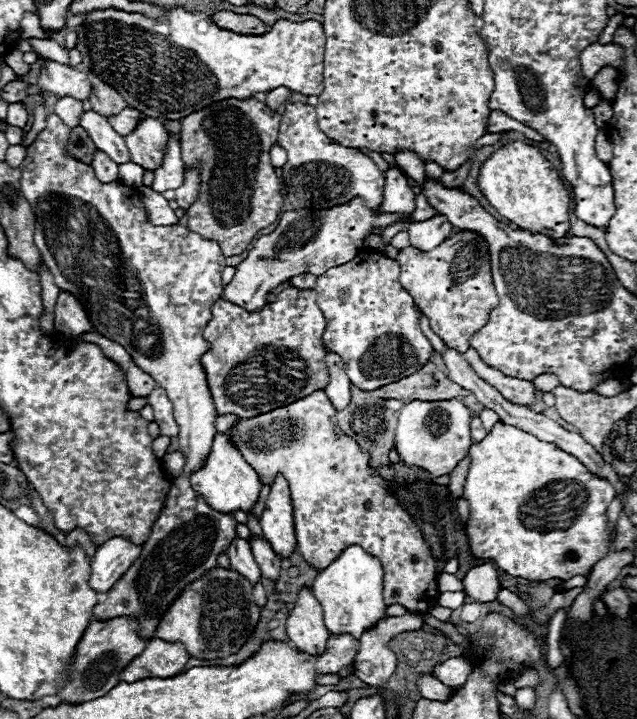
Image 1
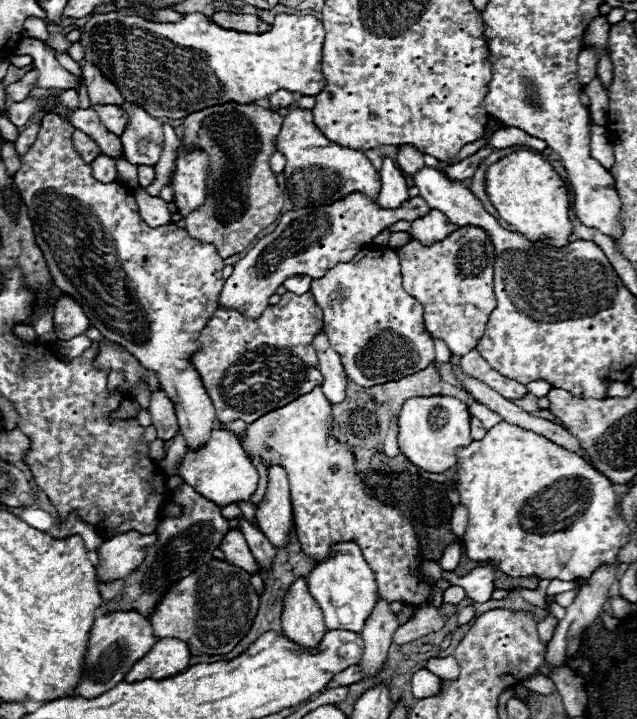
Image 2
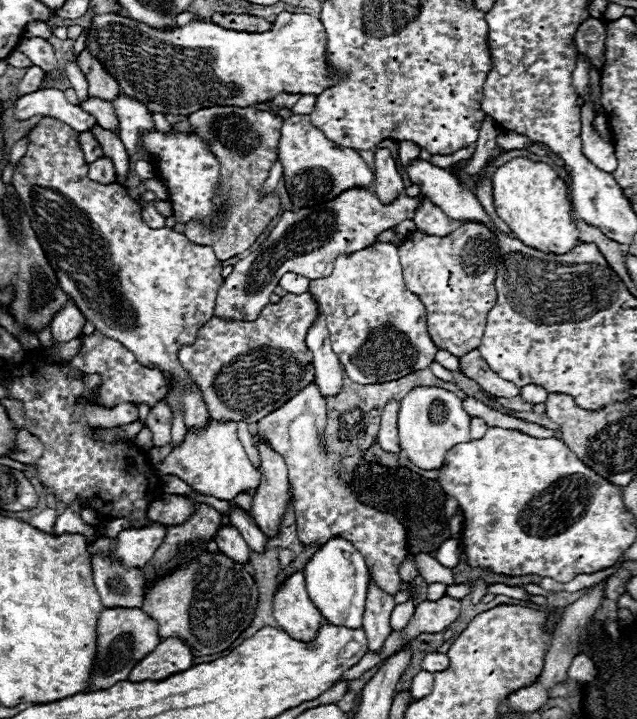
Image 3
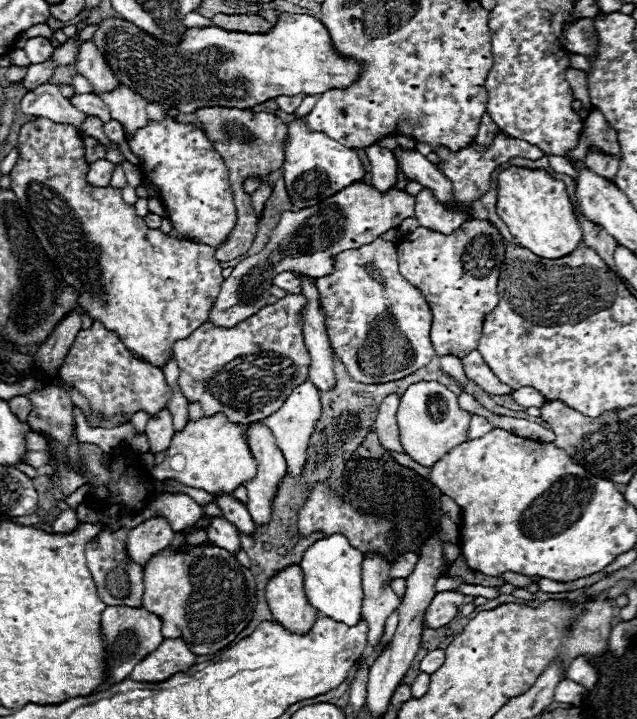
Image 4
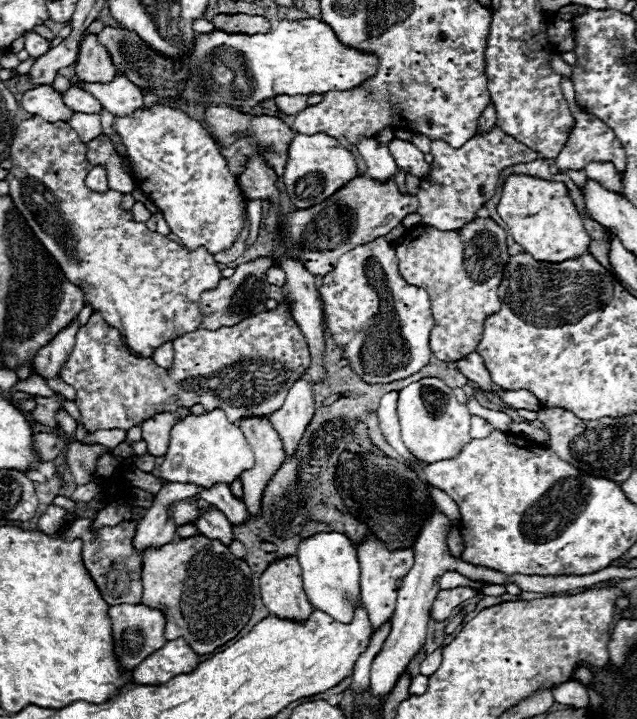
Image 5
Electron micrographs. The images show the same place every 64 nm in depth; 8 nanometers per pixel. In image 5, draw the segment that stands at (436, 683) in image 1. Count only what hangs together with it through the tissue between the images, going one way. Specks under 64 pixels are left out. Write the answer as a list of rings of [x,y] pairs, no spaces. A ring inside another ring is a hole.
[[[418,674],[418,676],[414,676],[412,678],[412,682],[410,682],[410,694],[424,694],[426,692],[426,686],[428,686],[428,676],[422,676],[422,674]]]

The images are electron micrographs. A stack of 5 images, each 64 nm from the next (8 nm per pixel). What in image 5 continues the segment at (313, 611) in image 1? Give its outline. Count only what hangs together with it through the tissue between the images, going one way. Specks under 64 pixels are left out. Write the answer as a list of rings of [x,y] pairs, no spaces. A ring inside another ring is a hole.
[[[296,556],[268,564],[260,576],[260,594],[270,614],[278,618],[306,620],[312,612],[312,604],[302,590],[302,570]]]

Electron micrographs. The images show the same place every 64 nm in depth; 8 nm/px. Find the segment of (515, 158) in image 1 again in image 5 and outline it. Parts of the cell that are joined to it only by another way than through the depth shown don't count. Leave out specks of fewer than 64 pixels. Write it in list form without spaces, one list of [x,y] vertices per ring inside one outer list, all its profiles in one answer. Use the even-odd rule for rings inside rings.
[[[512,174],[502,186],[498,214],[506,222],[516,244],[538,262],[560,264],[582,256],[590,246],[590,236],[584,230],[580,212],[576,210],[568,190],[560,182],[548,182],[532,176]]]

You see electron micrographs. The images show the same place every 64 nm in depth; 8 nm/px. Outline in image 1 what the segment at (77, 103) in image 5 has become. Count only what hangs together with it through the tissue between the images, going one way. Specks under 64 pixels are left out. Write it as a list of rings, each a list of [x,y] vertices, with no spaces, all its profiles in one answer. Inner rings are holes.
[[[124,108],[120,114],[110,116],[110,118],[108,118],[108,124],[110,124],[120,136],[126,136],[126,134],[130,134],[130,132],[136,128],[138,120],[140,120],[140,114],[138,114],[136,110]]]

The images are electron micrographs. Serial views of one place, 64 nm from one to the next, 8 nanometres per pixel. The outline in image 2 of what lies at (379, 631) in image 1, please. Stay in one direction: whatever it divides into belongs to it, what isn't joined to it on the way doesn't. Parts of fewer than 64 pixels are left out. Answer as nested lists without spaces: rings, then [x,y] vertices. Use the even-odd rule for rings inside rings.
[[[378,596],[378,602],[374,604],[372,614],[366,618],[362,628],[364,654],[360,664],[364,666],[366,676],[376,674],[386,662],[392,634],[396,632],[396,628],[398,628],[398,622],[390,610],[390,604],[382,596]]]

